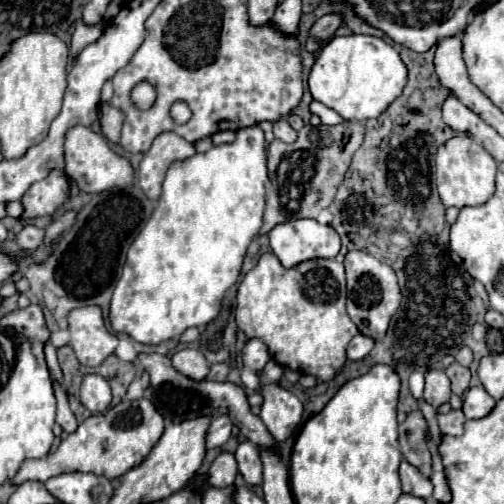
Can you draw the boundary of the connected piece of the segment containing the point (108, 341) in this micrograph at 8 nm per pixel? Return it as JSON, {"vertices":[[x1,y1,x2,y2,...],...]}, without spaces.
{"vertices":[[97,305,73,309,69,313,69,331,69,345,73,347,79,363,85,367,101,365,117,347,117,337,107,331]]}

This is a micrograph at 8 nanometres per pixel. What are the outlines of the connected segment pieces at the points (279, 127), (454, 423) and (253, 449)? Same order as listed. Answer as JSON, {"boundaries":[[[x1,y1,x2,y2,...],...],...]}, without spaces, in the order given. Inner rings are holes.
{"boundaries":[[[279,119,279,121,275,121,275,125,273,125,273,133,275,133,277,139,281,139,281,141,285,141,285,143,295,141,295,137,297,137,297,131,293,131,293,127,287,123,287,119]],[[449,411,449,413,437,413,437,421,439,421,439,431,443,435,459,435,463,433,463,411]],[[245,441,237,447,235,459,239,465,239,473,243,475,247,485,261,485,263,483,263,463,257,451,257,445,251,441]]]}

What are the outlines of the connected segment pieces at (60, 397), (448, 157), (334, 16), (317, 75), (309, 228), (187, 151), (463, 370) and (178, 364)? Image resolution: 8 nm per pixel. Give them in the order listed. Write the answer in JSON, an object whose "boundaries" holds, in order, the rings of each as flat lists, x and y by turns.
{"boundaries":[[[51,377,51,383,53,383,53,393,55,393,55,397,57,397,57,419,55,419,55,421,63,427,63,431,71,433,71,431,77,429,77,419,75,419,73,411,69,409,67,393,65,393,63,385,61,385,55,377]],[[457,135,445,141,437,149,437,191,445,207,467,207,483,205,495,193,497,161,487,153,487,149,469,135]],[[327,13,323,15,321,19,317,19,317,23,311,27,309,35,321,39,321,41,327,41,329,37,333,37,333,33,339,29,339,25,343,23,343,15,341,13]],[[339,35,327,41,311,69,309,89,315,101,337,111,347,121,379,117,403,91,407,69,399,53,379,37]],[[291,219,277,223,269,231,273,255,283,267,295,267,301,261,317,257,337,257,341,237,331,225,321,225,315,219]],[[173,131,161,133,155,137,151,149,143,155,143,161,139,165,139,185,143,193,157,201,161,195,161,185,167,169,175,161,185,161,195,155,193,143,187,143,183,137,179,137]],[[451,363,447,369,445,369,447,377,451,379,451,389,453,393,457,395,463,395,467,389,469,389,469,379,471,379,471,373,467,367,461,367,459,363]],[[185,347,179,349,173,357,171,357,175,369,179,369,179,373,183,373,185,377,191,377,195,381,201,381,207,377,209,373,209,363,203,357,203,353,195,347]]]}

